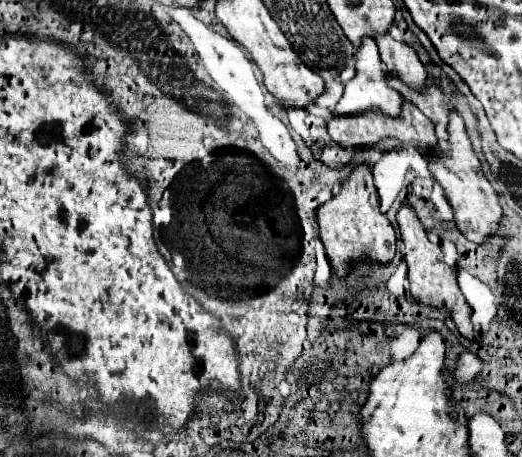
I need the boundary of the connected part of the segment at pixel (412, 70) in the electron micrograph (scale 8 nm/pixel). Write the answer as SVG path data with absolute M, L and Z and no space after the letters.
M387 32L381 36L381 40L375 40L381 52L381 60L387 66L387 72L401 78L411 88L423 88L427 80L427 72L415 54L415 50L403 42L397 42Z

